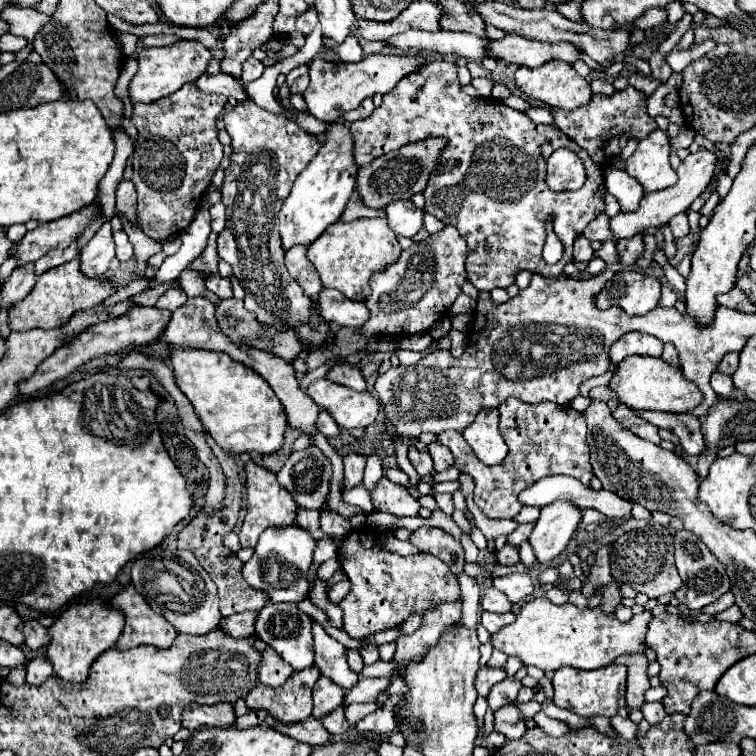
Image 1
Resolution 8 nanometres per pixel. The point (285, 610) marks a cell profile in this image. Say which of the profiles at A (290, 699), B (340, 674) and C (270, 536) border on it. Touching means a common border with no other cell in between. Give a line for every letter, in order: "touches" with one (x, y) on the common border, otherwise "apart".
A: touches (304, 669)
B: touches (312, 642)
C: touches (282, 602)

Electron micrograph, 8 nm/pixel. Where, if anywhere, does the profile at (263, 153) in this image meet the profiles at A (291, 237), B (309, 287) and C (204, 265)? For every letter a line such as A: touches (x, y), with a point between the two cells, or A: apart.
A: touches (287, 197)
B: touches (295, 279)
C: touches (216, 247)

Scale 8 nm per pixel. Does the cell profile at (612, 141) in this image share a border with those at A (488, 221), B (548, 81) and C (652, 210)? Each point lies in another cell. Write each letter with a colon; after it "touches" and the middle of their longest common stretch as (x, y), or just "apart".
A: touches (579, 145)
B: touches (573, 109)
C: apart

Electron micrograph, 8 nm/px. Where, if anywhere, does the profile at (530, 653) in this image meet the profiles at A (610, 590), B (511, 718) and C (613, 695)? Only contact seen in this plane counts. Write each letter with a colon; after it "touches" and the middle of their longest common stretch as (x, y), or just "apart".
A: touches (605, 612)
B: apart
C: touches (582, 669)

